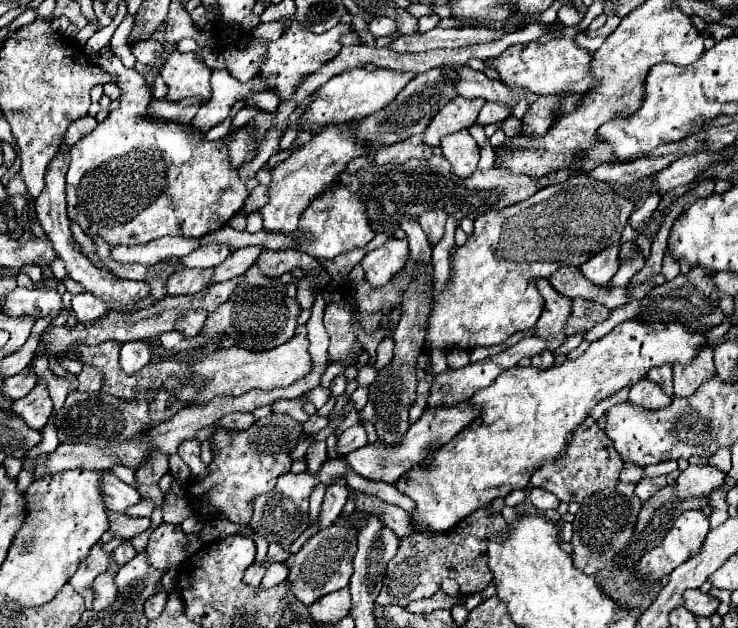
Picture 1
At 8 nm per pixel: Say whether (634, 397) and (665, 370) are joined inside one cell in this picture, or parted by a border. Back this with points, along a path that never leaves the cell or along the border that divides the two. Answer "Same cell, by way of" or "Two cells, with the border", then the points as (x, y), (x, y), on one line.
Two cells, with the border (647, 378), (650, 381), (656, 383), (656, 385), (659, 385), (664, 390), (664, 393), (666, 393), (668, 397), (672, 398)

